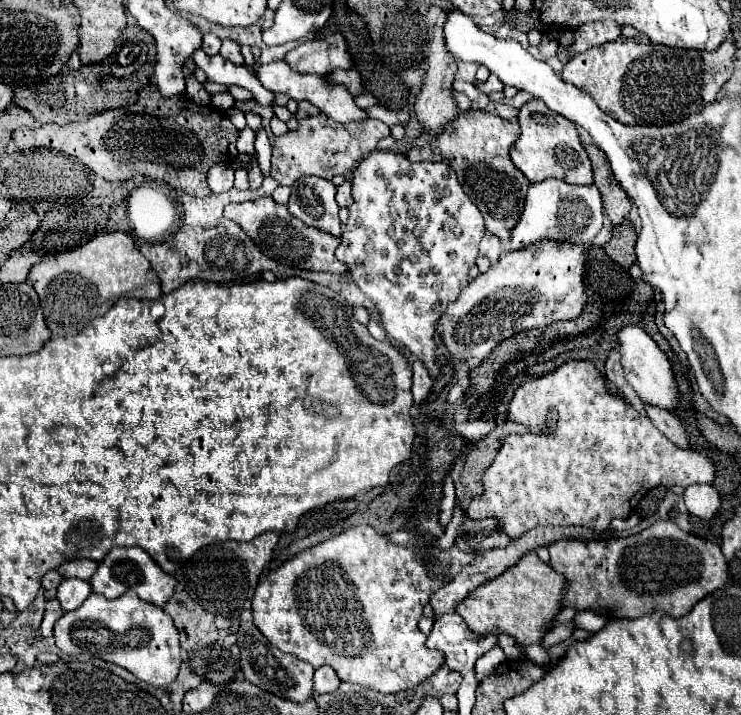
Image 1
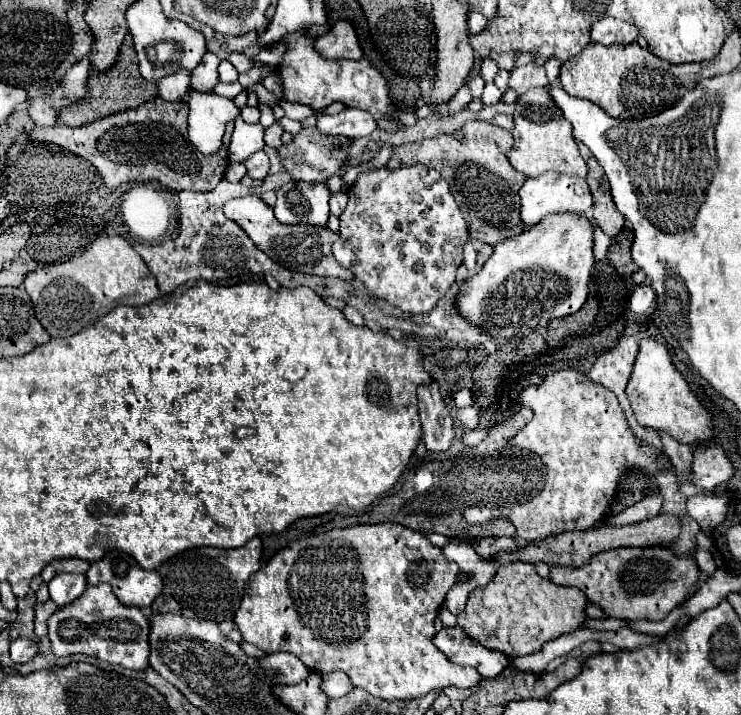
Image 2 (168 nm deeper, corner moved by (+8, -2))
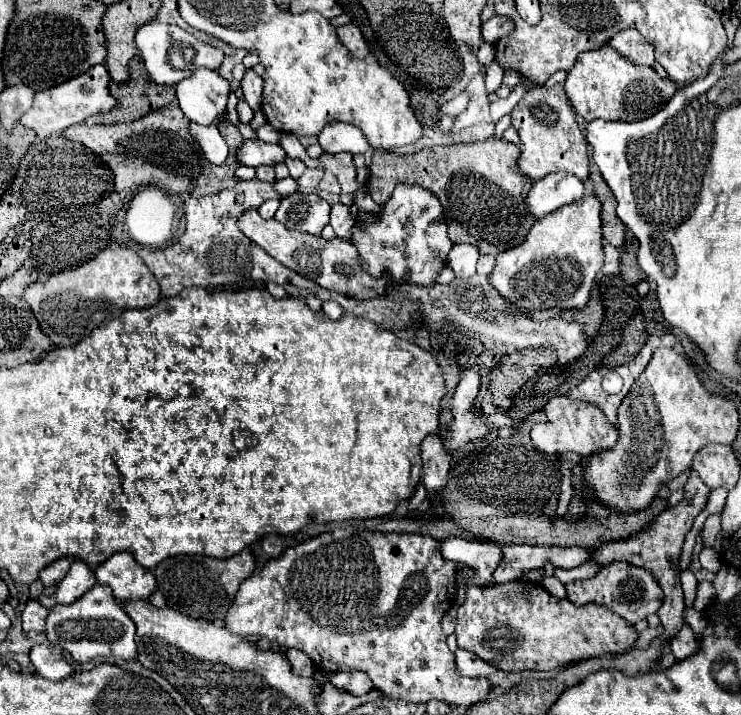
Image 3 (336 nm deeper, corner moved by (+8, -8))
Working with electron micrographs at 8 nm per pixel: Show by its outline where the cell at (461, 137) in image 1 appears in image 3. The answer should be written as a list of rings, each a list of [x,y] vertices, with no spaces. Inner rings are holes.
[[[488,139],[482,143],[466,143],[466,145],[452,145],[452,147],[430,147],[412,155],[398,155],[392,151],[374,151],[372,163],[368,167],[370,177],[366,183],[366,193],[374,199],[376,205],[384,205],[390,199],[396,185],[400,183],[422,185],[424,189],[434,193],[438,201],[442,203],[442,213],[444,213],[444,221],[448,225],[452,243],[470,243],[478,247],[480,253],[498,255],[506,249],[520,245],[528,229],[536,221],[536,217],[526,207],[526,193],[532,189],[532,181],[520,173],[518,157],[520,157],[520,147],[504,139]]]

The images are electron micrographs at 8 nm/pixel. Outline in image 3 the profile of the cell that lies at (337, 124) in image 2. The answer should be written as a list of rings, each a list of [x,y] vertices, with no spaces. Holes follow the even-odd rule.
[[[332,123],[324,127],[317,137],[326,153],[366,153],[370,149],[362,131],[348,123]]]

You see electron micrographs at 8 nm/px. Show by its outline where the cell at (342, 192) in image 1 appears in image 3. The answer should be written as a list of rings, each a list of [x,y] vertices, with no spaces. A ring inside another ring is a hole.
[[[338,203],[338,205],[332,207],[332,211],[330,211],[330,225],[332,225],[336,237],[350,241],[350,237],[352,237],[350,231],[354,227],[354,219],[352,219],[352,215],[350,215],[346,205]]]

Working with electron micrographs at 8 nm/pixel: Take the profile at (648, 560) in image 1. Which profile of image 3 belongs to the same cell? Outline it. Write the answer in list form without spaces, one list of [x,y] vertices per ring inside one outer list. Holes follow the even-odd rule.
[[[622,561],[604,565],[596,577],[578,579],[578,581],[568,583],[566,591],[568,591],[568,601],[572,601],[576,605],[588,605],[588,603],[602,605],[630,623],[646,619],[648,615],[656,613],[662,605],[662,589],[658,587],[656,579],[646,569],[632,567]]]

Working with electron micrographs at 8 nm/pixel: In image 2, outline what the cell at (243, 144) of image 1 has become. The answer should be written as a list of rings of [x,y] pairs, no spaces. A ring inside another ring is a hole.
[[[256,151],[254,155],[250,155],[244,161],[244,167],[246,167],[246,173],[252,179],[264,179],[266,173],[268,173],[268,157],[266,157],[266,153],[264,151]]]

